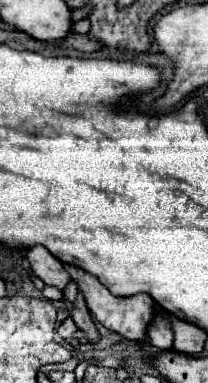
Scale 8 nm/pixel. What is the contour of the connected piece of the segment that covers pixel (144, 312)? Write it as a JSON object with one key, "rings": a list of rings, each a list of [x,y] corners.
{"rings":[[[65,264],[65,270],[77,282],[77,286],[83,292],[85,302],[87,302],[87,306],[89,306],[89,310],[91,310],[91,314],[93,314],[93,318],[97,322],[101,322],[107,330],[117,332],[117,334],[121,334],[121,336],[125,336],[129,340],[139,340],[145,334],[145,330],[147,330],[147,326],[149,326],[151,318],[153,318],[153,306],[155,306],[155,302],[153,302],[153,298],[149,294],[141,292],[141,294],[133,294],[133,296],[125,296],[125,298],[113,296],[107,290],[107,286],[103,286],[99,282],[97,276],[87,274],[85,270],[81,270],[77,266],[71,266],[71,264]]]}

